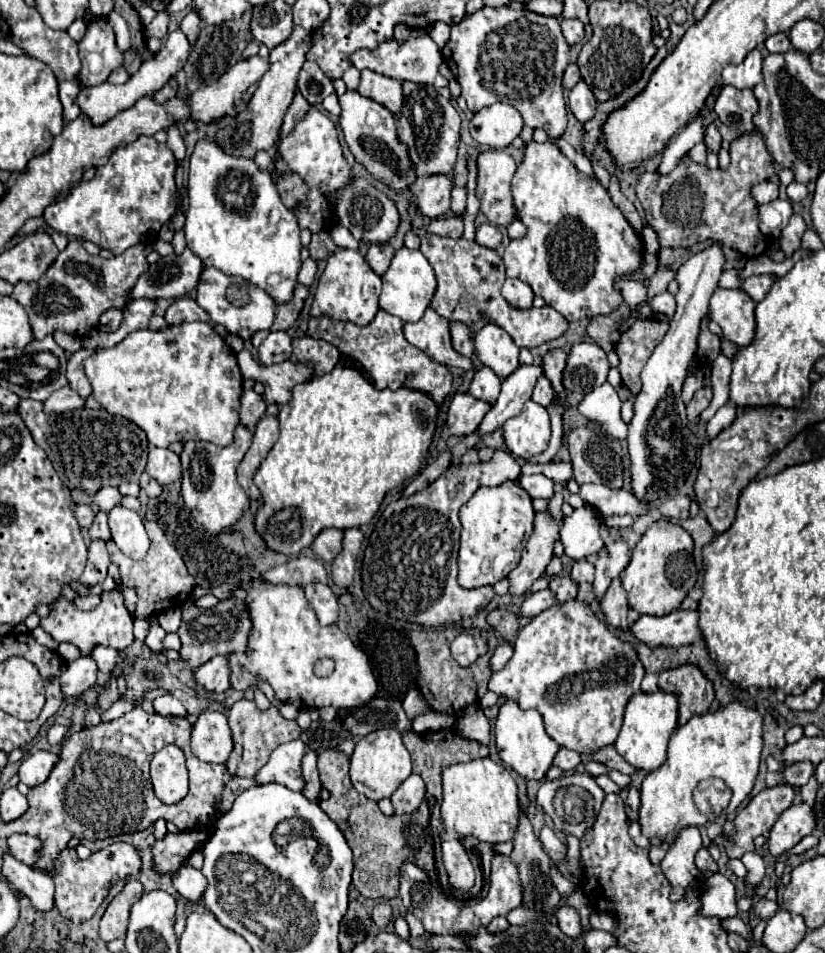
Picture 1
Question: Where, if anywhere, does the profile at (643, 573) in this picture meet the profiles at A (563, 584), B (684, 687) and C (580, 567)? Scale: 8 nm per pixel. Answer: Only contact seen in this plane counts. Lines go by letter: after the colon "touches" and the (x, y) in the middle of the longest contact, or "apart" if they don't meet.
A: apart
B: apart
C: apart

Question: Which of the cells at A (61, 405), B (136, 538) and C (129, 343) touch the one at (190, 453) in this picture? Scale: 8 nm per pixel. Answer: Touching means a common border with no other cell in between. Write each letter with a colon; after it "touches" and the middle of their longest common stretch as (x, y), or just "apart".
A: apart
B: apart
C: touches (213, 442)

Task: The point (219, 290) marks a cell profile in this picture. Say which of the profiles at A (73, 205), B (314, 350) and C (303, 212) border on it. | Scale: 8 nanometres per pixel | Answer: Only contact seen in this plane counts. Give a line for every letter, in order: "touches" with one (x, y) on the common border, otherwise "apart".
A: apart
B: apart
C: apart

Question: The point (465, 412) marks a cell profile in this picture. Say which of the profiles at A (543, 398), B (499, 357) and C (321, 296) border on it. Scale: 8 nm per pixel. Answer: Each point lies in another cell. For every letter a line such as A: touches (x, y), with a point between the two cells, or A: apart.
A: apart
B: apart
C: apart

